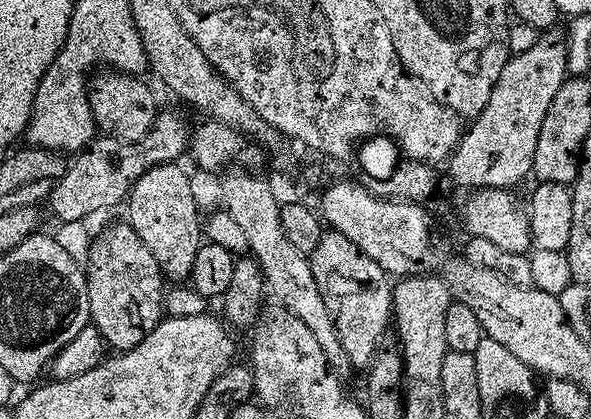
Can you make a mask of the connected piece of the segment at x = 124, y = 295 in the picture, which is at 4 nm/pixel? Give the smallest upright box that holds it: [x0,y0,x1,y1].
[84,223,164,351]

